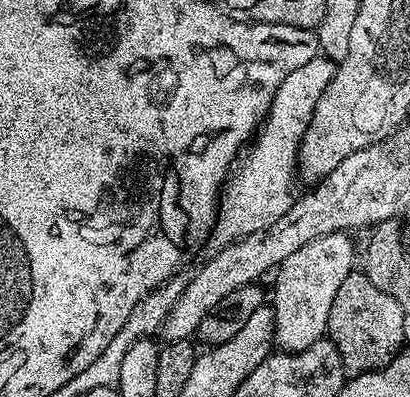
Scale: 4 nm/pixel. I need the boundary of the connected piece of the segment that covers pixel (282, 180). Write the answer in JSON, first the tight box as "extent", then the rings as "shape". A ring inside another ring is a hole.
{"extent":[210,56,337,247],"shape":[[[317,56],[306,60],[302,68],[294,68],[278,88],[268,109],[268,115],[260,123],[254,137],[239,155],[234,169],[229,173],[224,189],[220,192],[216,224],[210,235],[217,247],[223,247],[238,238],[245,238],[254,232],[270,228],[292,207],[294,193],[292,185],[297,185],[298,171],[296,157],[302,136],[314,116],[314,108],[326,92],[330,80],[336,75],[337,63]]]}

